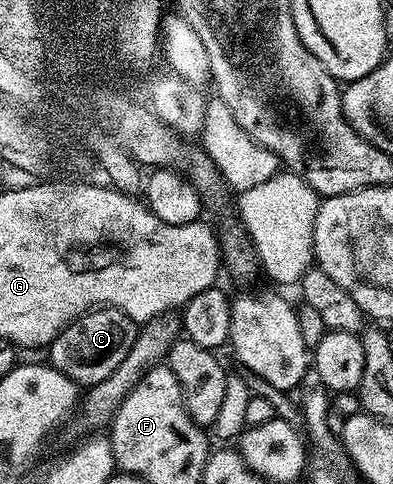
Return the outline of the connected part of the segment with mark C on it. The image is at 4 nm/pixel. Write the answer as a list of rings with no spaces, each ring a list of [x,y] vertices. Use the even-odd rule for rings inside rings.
[[[98,306],[89,312],[82,313],[48,345],[48,353],[50,352],[48,360],[53,368],[60,370],[68,378],[72,378],[79,386],[99,384],[110,377],[112,370],[116,370],[116,366],[120,366],[120,362],[124,362],[124,358],[128,358],[128,350],[132,350],[132,342],[138,337],[138,334],[139,329],[134,321],[129,320],[119,308]]]

